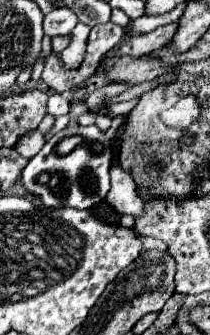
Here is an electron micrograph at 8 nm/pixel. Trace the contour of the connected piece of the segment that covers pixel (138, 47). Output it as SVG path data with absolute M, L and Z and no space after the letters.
M179 21L157 27L155 31L135 37L131 43L123 43L121 45L121 55L131 55L131 57L143 57L143 55L151 55L159 49L163 49L165 45L169 45L177 33Z

